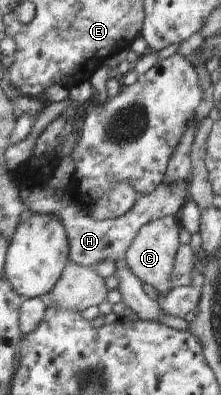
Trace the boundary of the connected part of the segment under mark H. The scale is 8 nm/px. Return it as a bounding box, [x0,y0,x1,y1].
[55,181,190,267]

